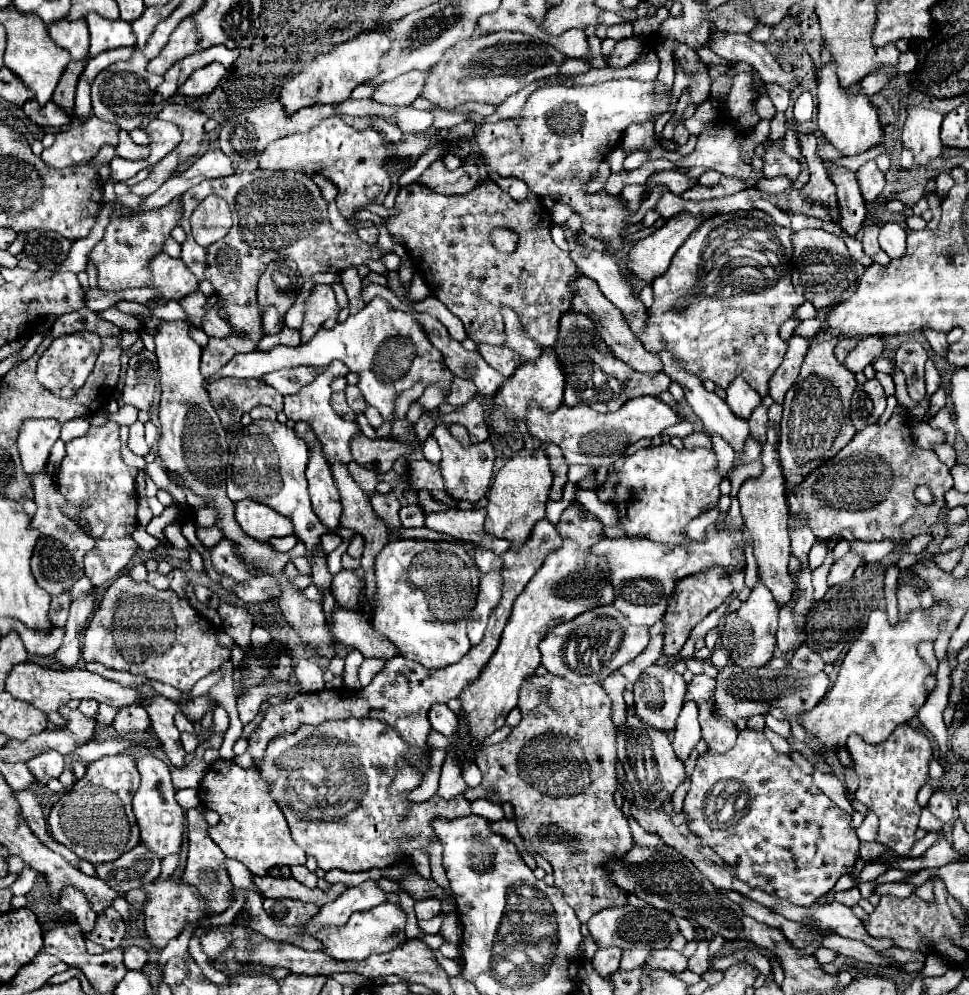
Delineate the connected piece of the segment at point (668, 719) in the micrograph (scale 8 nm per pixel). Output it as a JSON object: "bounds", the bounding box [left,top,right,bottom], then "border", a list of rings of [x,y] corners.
{"bounds":[634,665,686,733],"border":[[[650,665],[634,683],[634,697],[636,697],[634,711],[640,717],[640,721],[650,725],[652,729],[662,729],[662,733],[672,733],[678,713],[684,705],[684,693],[686,693],[686,683],[682,675],[674,671],[674,667]]]}

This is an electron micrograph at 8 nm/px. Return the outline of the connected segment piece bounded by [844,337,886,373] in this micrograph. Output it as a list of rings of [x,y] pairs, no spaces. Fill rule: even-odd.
[[[864,337],[858,341],[856,349],[846,357],[844,367],[850,369],[852,373],[860,373],[864,371],[866,365],[870,365],[872,361],[876,361],[882,351],[884,351],[886,343],[882,341],[882,337]]]

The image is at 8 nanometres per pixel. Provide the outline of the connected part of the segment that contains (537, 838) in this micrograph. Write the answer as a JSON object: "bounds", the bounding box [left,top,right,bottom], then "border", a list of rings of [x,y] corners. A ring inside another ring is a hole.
{"bounds":[464,673,634,919],"border":[[[546,673],[542,677],[530,675],[520,689],[522,697],[522,721],[512,733],[496,745],[478,749],[478,767],[482,771],[482,785],[472,787],[464,793],[468,801],[486,797],[492,803],[510,803],[516,813],[516,823],[522,825],[520,835],[532,843],[538,855],[542,855],[554,867],[556,887],[562,889],[566,903],[576,911],[578,919],[590,919],[590,915],[608,909],[608,907],[626,907],[628,891],[620,889],[610,881],[606,867],[614,859],[622,859],[634,845],[632,833],[624,813],[614,803],[616,783],[616,733],[612,727],[612,701],[600,685],[582,685],[576,687],[564,677]],[[540,687],[548,687],[548,701],[542,701],[538,695]],[[488,789],[496,789],[496,795],[488,795]],[[542,825],[558,827],[566,837],[574,839],[576,845],[568,843],[546,843]]]}

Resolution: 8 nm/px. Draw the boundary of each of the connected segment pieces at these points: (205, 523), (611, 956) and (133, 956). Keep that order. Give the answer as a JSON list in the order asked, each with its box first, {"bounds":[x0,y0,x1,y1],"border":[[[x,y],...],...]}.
[{"bounds":[192,509,216,527],"border":[[[196,509],[192,519],[194,519],[194,525],[196,527],[212,527],[216,523],[214,509]]]},{"bounds":[592,947,622,977],"border":[[[610,947],[610,949],[598,949],[594,959],[592,959],[592,967],[600,977],[608,977],[614,971],[618,971],[620,965],[620,957],[622,951],[618,947]]]},{"bounds":[124,947,150,971],"border":[[[128,947],[124,951],[124,963],[126,963],[128,969],[140,971],[144,965],[150,963],[150,959],[148,959],[148,953],[142,947]]]}]

